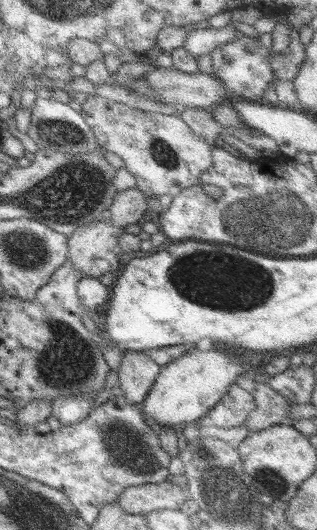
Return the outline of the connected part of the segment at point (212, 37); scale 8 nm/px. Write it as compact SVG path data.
M232 24L221 28L192 29L187 33L182 47L193 56L199 56L209 54L214 48L227 44L242 35Z

